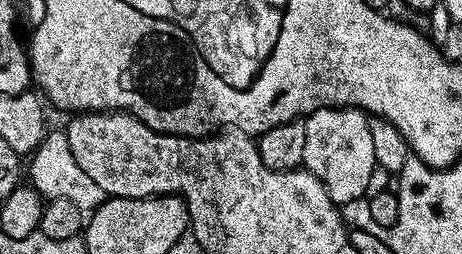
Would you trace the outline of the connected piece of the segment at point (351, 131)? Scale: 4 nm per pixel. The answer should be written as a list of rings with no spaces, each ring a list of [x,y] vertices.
[[[321,108],[305,117],[305,145],[302,164],[326,188],[335,204],[365,197],[368,180],[376,167],[372,154],[372,130],[361,108]]]

